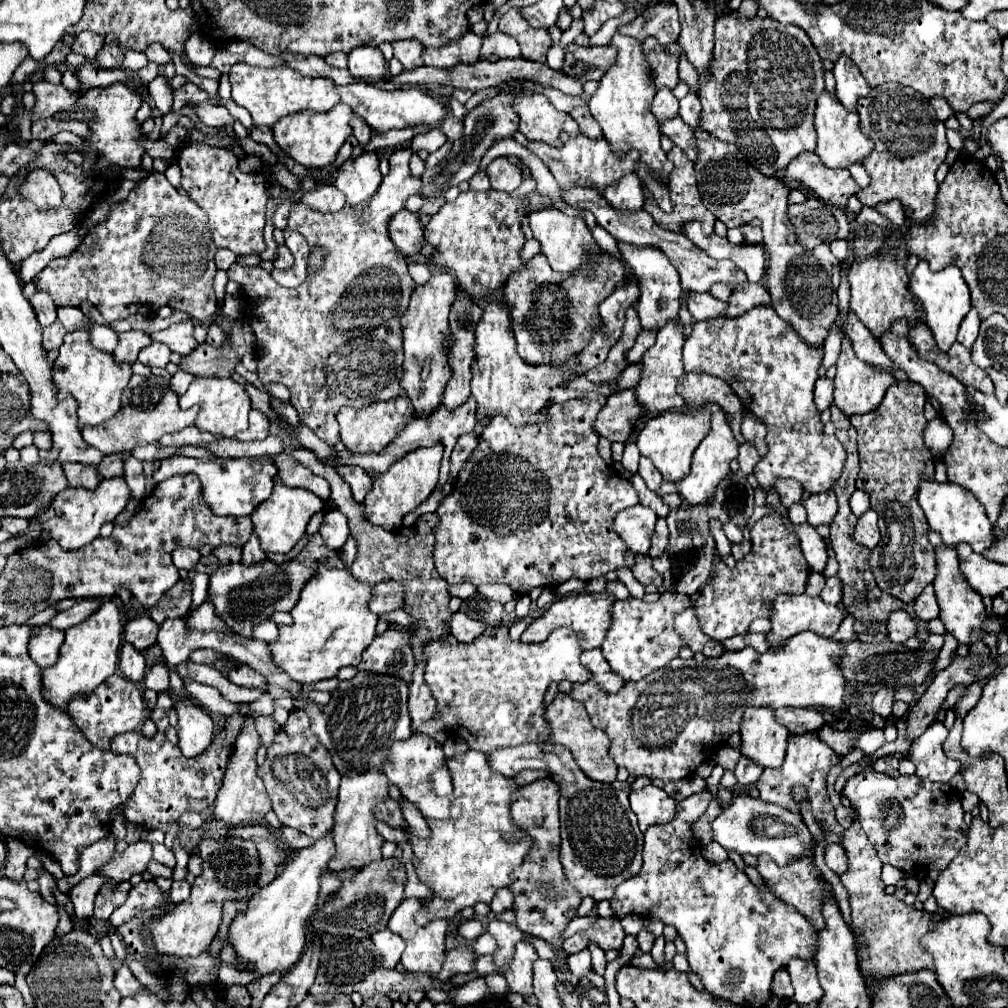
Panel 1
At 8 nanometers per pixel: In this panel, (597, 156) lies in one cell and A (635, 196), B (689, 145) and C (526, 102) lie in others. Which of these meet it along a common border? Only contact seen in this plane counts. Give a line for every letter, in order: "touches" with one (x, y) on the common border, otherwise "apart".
A: touches (617, 181)
B: apart
C: touches (538, 141)

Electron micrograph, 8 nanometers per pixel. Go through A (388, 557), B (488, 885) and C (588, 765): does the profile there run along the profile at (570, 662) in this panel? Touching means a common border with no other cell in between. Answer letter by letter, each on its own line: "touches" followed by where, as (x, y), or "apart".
A: touches (423, 674)
B: touches (478, 750)
C: touches (547, 721)

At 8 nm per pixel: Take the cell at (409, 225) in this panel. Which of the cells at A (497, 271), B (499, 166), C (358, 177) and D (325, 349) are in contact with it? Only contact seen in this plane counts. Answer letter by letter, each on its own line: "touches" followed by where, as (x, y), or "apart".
A: touches (424, 234)
B: apart
C: apart
D: touches (391, 238)

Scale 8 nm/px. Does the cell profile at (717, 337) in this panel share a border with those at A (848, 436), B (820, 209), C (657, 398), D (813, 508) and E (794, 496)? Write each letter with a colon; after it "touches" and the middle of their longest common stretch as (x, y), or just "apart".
A: touches (844, 461)
B: apart
C: touches (682, 354)
D: touches (821, 491)
E: touches (791, 479)

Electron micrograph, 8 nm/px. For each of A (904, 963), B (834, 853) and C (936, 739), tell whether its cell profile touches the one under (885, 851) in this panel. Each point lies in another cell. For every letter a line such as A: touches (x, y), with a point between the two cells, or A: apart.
A: touches (870, 842)
B: apart
C: touches (930, 779)

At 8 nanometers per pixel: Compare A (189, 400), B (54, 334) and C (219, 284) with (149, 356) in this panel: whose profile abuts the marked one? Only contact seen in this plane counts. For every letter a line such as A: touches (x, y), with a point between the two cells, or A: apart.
A: apart
B: apart
C: apart

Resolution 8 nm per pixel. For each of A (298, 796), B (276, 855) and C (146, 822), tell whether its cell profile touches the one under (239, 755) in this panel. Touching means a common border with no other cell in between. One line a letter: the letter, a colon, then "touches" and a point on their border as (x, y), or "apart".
A: touches (264, 787)
B: touches (247, 823)
C: touches (227, 763)

